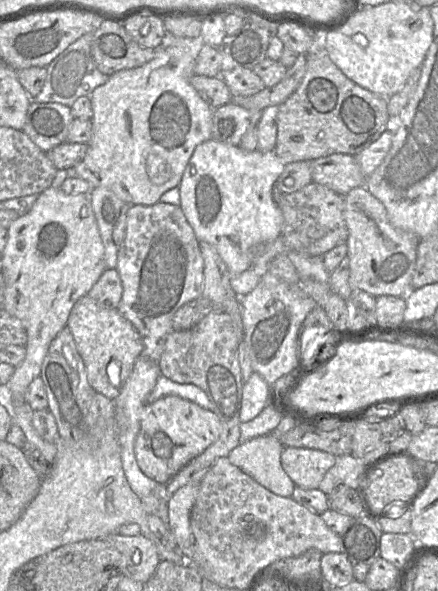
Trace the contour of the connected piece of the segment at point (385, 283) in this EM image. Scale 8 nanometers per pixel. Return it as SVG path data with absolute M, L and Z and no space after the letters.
M364 185L349 191L344 199L343 216L348 229L349 285L354 291L365 291L374 297L404 297L410 290L420 239L395 228L384 205Z

